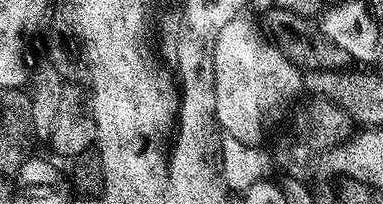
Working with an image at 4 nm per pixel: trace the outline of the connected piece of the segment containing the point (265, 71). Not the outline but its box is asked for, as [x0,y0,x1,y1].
[213,17,297,139]

